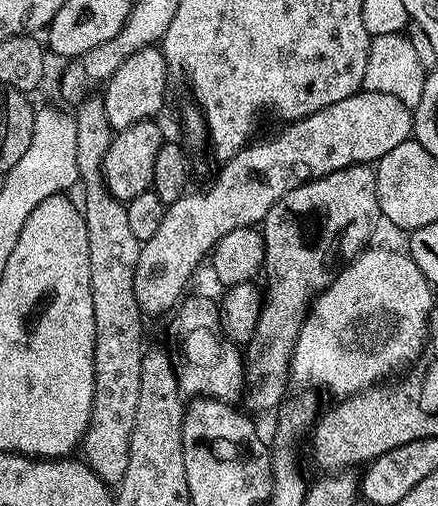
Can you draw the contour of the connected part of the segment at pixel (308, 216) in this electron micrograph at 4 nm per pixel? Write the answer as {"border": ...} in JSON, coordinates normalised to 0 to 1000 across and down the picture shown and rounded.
{"border":[[[797,326],[790,334],[737,346],[655,377],[610,417],[600,439],[605,462],[605,522],[600,549],[614,561],[600,579],[600,605],[591,638],[555,690],[555,727],[566,755],[596,753],[596,771],[578,777],[568,792],[596,808],[623,808],[653,791],[660,769],[660,727],[674,721],[678,672],[696,644],[696,628],[724,587],[767,551],[783,526],[817,508],[845,482],[852,451],[870,429],[861,391],[861,346],[842,326]]]}

